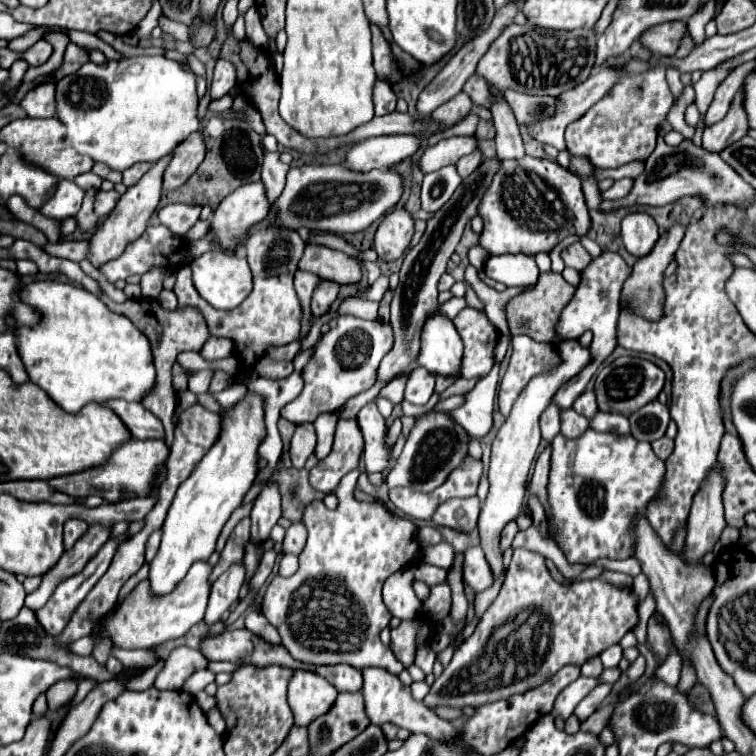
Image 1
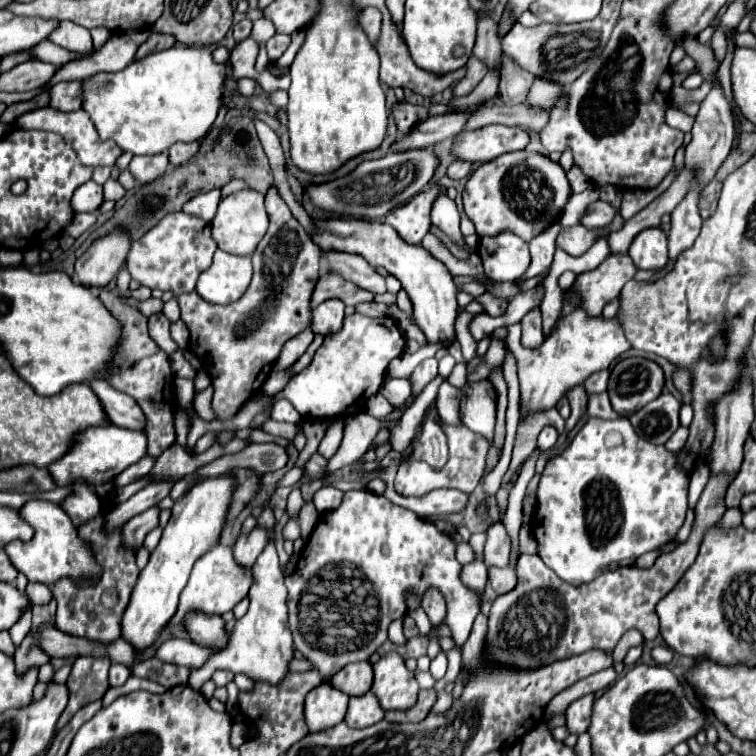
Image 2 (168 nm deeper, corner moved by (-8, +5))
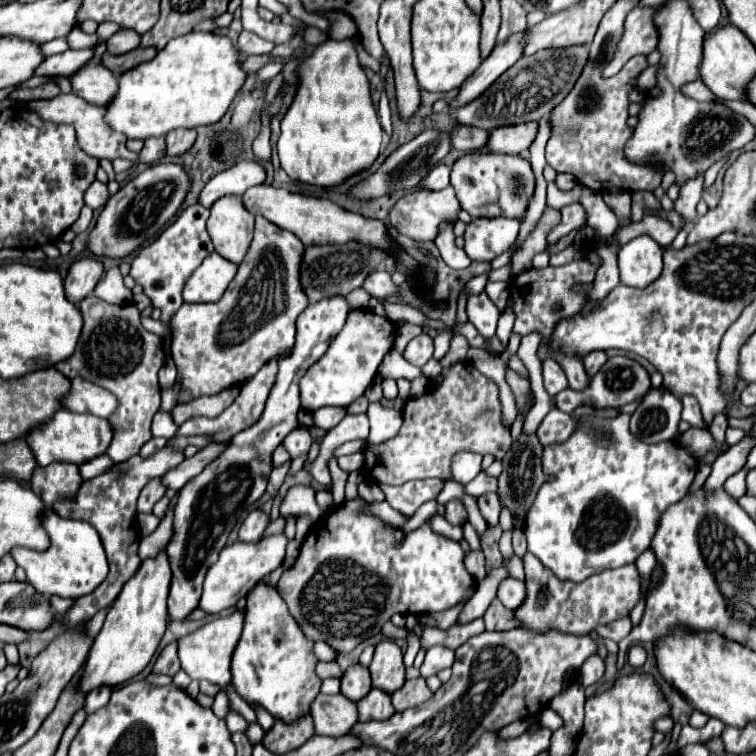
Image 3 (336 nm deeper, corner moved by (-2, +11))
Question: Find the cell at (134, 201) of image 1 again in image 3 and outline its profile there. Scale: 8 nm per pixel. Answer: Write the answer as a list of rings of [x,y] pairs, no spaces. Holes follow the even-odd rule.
[[[80,258],[80,260],[76,260],[70,266],[68,276],[64,280],[68,300],[78,304],[78,300],[82,300],[82,296],[94,292],[94,288],[100,282],[102,274],[104,274],[104,264],[98,258]]]

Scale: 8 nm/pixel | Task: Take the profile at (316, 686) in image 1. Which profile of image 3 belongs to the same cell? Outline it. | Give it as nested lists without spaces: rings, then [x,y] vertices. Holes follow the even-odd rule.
[[[318,694],[310,704],[314,732],[322,736],[344,736],[358,720],[354,702],[342,694]]]

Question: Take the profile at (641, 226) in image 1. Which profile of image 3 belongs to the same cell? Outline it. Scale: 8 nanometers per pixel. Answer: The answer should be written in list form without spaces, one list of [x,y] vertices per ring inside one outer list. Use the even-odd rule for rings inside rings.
[[[650,236],[626,242],[618,252],[620,280],[632,288],[644,288],[662,272],[662,246]]]

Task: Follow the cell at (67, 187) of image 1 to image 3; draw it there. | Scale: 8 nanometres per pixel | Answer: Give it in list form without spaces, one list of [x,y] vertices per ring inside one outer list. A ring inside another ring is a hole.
[[[94,180],[94,182],[90,184],[90,188],[86,190],[86,194],[84,194],[84,202],[86,202],[86,206],[90,206],[92,210],[102,208],[102,206],[108,202],[108,190],[106,190],[106,184]]]

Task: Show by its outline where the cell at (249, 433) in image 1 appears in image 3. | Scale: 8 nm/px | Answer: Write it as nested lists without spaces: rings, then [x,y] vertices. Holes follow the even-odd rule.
[[[162,548],[158,556],[142,560],[138,572],[126,582],[126,586],[114,600],[112,608],[106,614],[102,630],[92,642],[86,670],[82,676],[84,680],[80,680],[82,692],[88,694],[92,688],[98,688],[102,684],[108,684],[112,688],[122,686],[148,666],[168,624],[166,600],[170,592],[170,580],[172,566],[166,548]]]

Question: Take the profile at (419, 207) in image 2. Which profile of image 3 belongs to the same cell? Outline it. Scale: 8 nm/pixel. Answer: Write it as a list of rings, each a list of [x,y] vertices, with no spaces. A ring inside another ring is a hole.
[[[448,186],[448,188],[442,188],[442,190],[414,190],[406,196],[402,196],[394,206],[392,210],[388,212],[388,220],[392,224],[392,228],[396,228],[400,234],[412,238],[412,240],[434,240],[436,232],[438,232],[438,224],[442,220],[456,220],[456,214],[460,210],[460,204],[454,196],[454,188]]]

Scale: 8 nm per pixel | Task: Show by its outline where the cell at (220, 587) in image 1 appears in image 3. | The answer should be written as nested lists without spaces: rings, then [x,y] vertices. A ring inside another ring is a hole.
[[[252,510],[238,530],[238,540],[240,542],[260,542],[264,536],[264,530],[268,526],[268,520],[270,518],[264,512]]]

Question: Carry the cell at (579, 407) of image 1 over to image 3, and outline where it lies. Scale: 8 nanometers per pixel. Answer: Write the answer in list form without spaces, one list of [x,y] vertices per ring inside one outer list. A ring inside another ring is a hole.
[[[592,352],[590,356],[586,356],[586,360],[584,360],[584,368],[586,368],[586,374],[592,378],[600,368],[602,368],[602,364],[606,362],[606,352]]]

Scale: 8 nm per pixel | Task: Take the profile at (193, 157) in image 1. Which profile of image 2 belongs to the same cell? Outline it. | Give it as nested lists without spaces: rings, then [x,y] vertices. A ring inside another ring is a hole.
[[[176,142],[170,146],[170,164],[172,166],[180,166],[182,162],[190,160],[196,152],[198,152],[198,142],[192,142],[192,144],[186,144],[186,142]]]

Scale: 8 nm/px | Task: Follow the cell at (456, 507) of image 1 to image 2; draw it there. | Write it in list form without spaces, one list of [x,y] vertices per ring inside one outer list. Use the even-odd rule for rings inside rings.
[[[386,466],[378,476],[380,480],[386,482],[384,498],[394,502],[396,506],[412,510],[414,514],[418,514],[422,518],[426,518],[426,516],[446,516],[450,512],[460,512],[466,506],[468,496],[464,492],[452,490],[452,488],[430,490],[428,494],[424,494],[420,498],[404,498],[404,496],[396,494],[396,490],[394,490],[394,474],[396,474],[396,466]]]

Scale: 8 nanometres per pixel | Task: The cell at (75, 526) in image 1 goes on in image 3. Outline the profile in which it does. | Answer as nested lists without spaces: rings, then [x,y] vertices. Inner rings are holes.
[[[50,464],[50,468],[34,470],[32,490],[52,508],[58,500],[74,500],[82,482],[80,470],[74,468],[74,464]]]

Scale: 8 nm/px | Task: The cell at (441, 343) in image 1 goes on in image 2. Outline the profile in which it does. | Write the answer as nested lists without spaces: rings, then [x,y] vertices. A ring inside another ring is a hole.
[[[330,218],[330,220],[314,220],[314,234],[312,240],[320,246],[322,252],[336,250],[336,252],[352,252],[366,258],[374,268],[384,268],[388,274],[396,276],[406,290],[412,308],[414,320],[418,328],[424,332],[428,342],[444,342],[456,336],[454,322],[458,316],[456,294],[458,288],[454,284],[452,274],[448,268],[436,260],[426,248],[414,246],[404,242],[396,230],[382,222],[368,222],[360,218]]]

